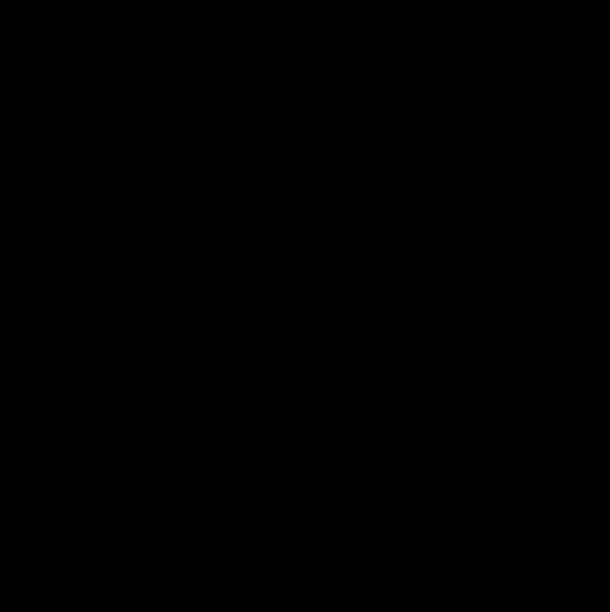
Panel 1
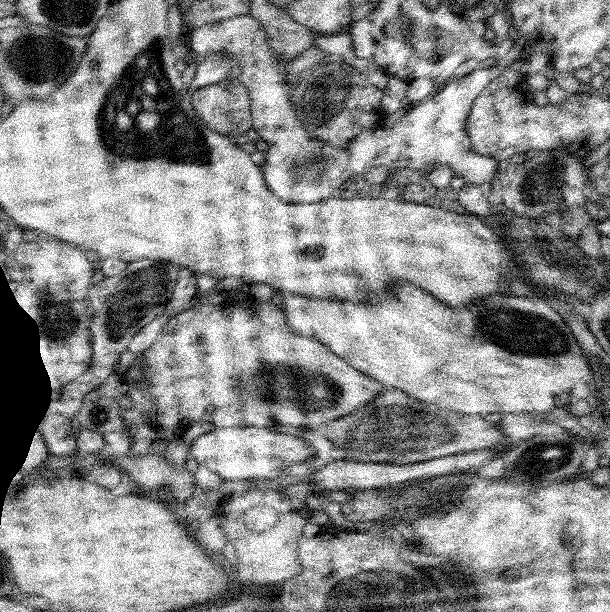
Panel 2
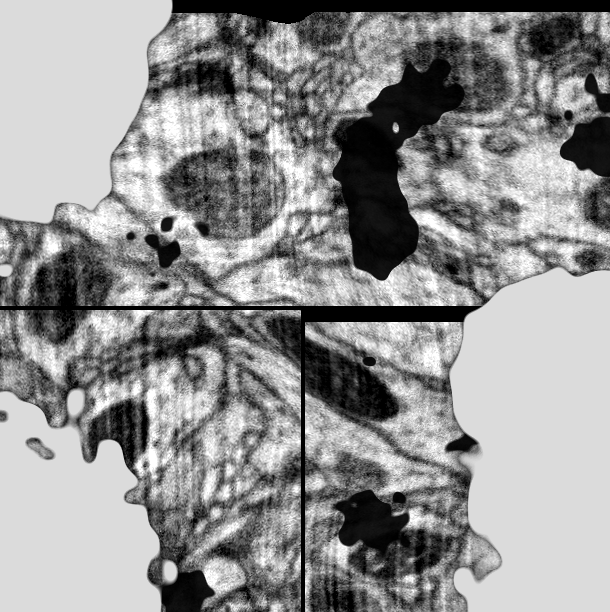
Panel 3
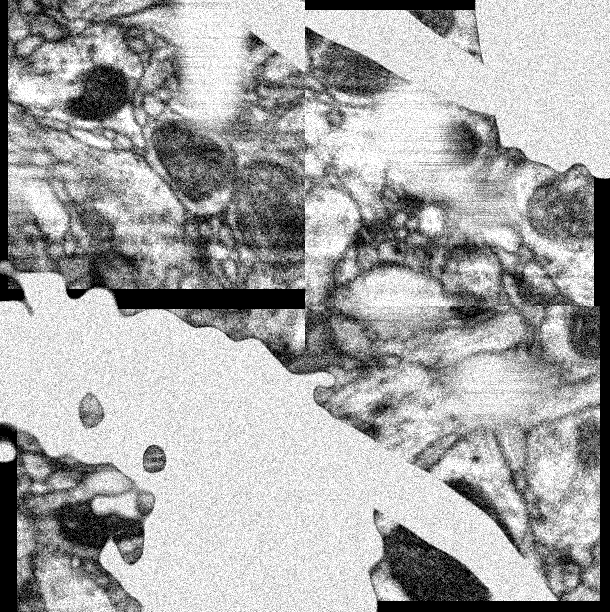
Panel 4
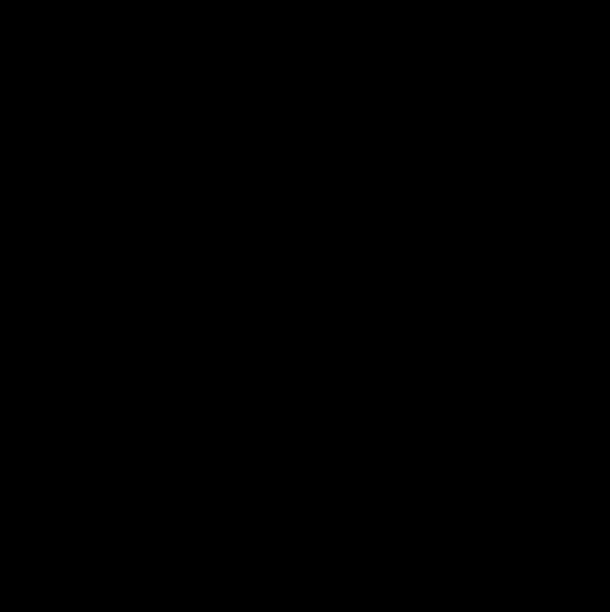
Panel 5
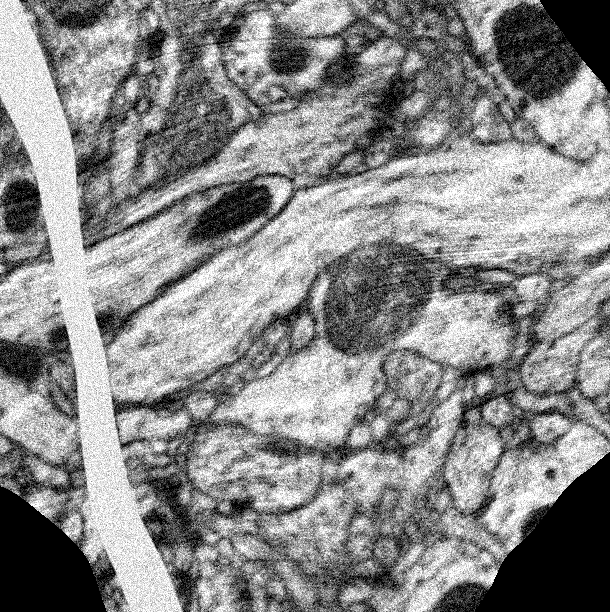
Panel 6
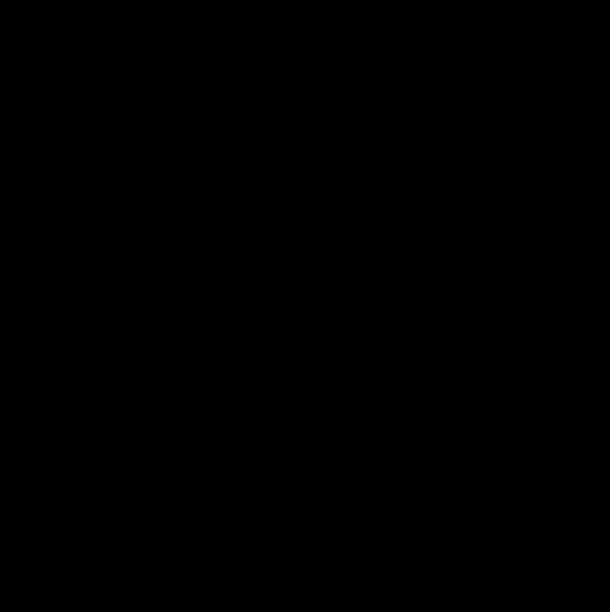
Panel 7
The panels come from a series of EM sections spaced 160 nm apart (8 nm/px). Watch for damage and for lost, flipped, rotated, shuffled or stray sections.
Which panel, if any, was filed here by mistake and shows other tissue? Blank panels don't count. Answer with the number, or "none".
none

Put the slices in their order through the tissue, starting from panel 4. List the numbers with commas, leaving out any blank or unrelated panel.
4, 3, 6, 2

